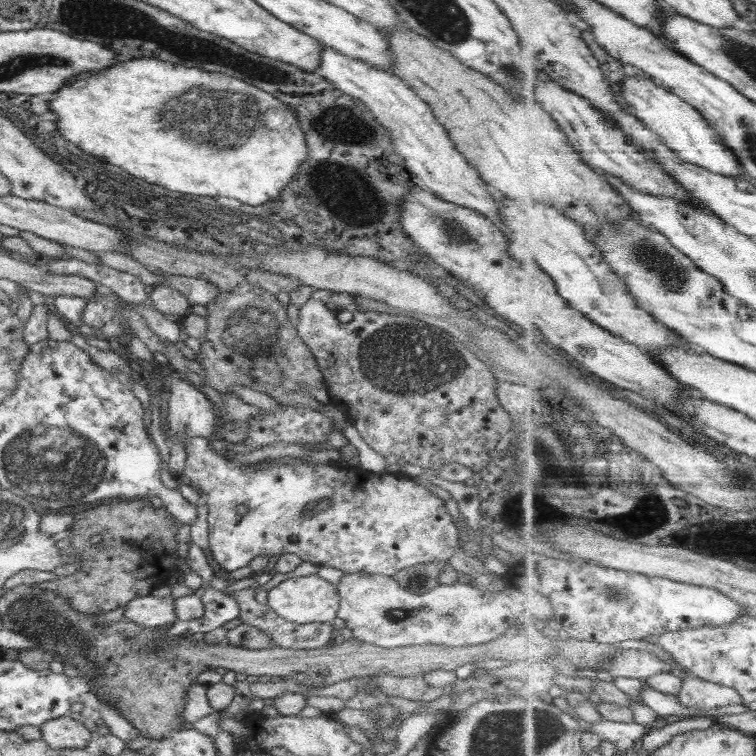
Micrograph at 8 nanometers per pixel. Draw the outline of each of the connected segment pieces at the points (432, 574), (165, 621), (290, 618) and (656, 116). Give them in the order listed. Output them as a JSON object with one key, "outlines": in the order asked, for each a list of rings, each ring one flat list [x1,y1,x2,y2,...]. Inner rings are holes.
{"outlines":[[[447,561,418,563,399,570,392,578,400,587,413,594,422,595,439,585,438,576,444,572,446,566,448,566]],[[148,595,128,602,124,607,124,617,141,626,172,626,177,622,175,600,171,596,158,598]],[[318,574,287,579,268,592,267,606,279,618,284,618,290,623,300,625,314,622,331,624,339,610,338,585,336,582,323,579]],[[628,71,623,79,622,93,628,103,637,111,637,118,661,137,662,143,674,150,682,160,698,164,710,172,737,178,747,174,746,167,737,152,727,146,725,136,705,118,693,104,676,94,673,89,658,84,655,77,634,75]]]}

